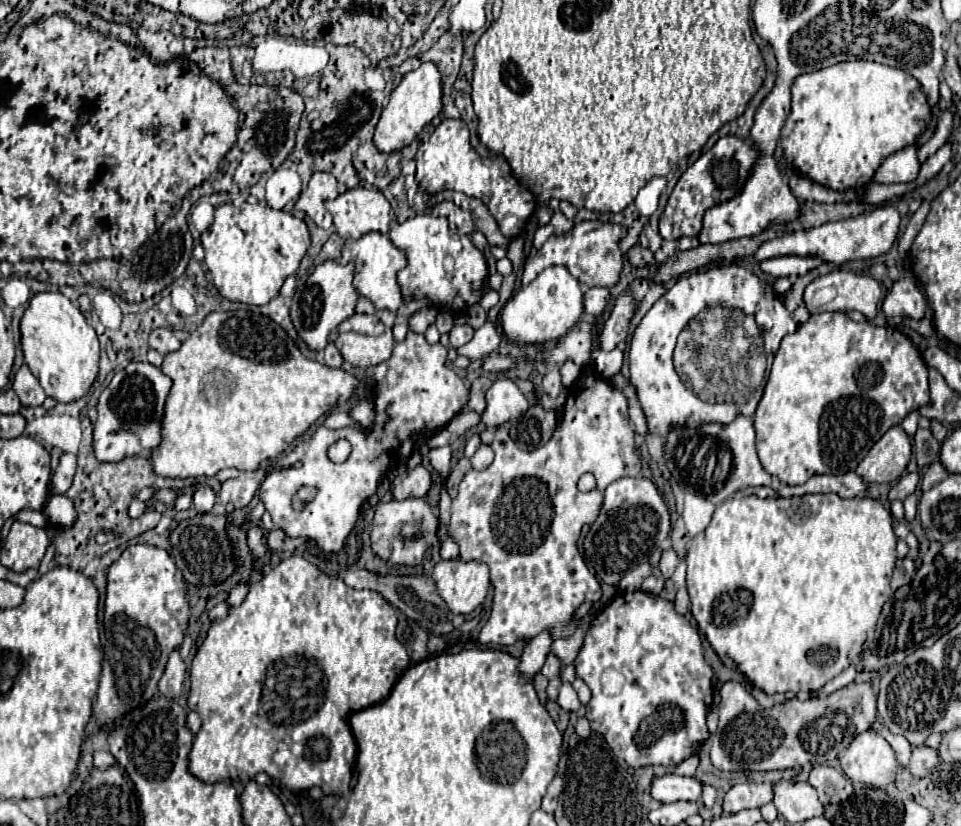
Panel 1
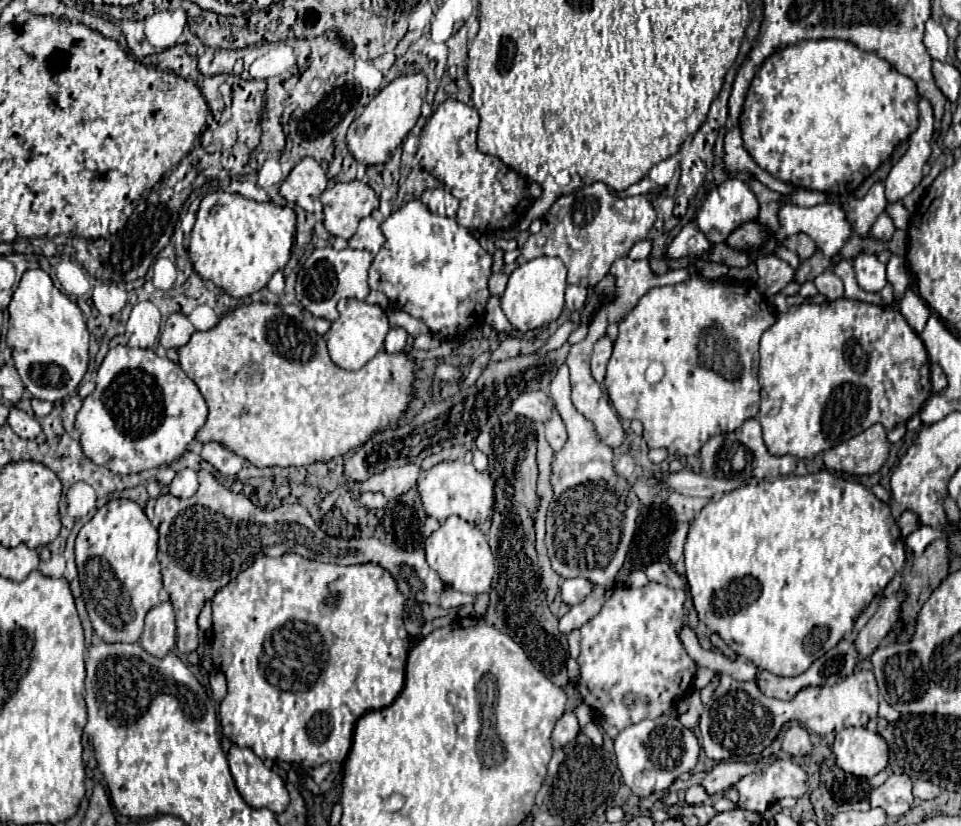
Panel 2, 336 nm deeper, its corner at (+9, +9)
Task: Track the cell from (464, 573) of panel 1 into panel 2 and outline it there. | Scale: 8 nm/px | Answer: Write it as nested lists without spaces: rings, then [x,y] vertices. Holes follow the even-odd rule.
[[[449,517],[427,541],[425,541],[425,553],[427,563],[431,569],[435,569],[441,577],[441,581],[461,593],[487,593],[495,575],[495,559],[489,549],[487,537],[467,521],[459,517]]]

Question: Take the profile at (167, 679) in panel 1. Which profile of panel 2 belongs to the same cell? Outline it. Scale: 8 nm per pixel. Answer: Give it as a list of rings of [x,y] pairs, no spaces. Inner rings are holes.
[[[169,601],[153,607],[145,619],[141,647],[153,657],[165,657],[175,647],[175,615]]]

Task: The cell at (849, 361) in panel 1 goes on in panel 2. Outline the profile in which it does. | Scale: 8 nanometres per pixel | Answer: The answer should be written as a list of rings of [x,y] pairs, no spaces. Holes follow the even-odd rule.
[[[849,299],[791,307],[787,315],[763,333],[759,355],[761,407],[757,419],[763,427],[763,439],[771,455],[811,459],[817,453],[825,453],[827,449],[863,433],[875,423],[881,423],[891,431],[895,425],[905,423],[919,413],[921,405],[931,395],[931,363],[927,349],[905,317],[893,307]]]

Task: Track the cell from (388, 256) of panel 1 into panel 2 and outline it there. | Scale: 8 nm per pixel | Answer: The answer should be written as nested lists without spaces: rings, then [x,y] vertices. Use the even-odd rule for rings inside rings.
[[[373,217],[361,219],[357,233],[349,239],[351,249],[367,249],[373,255],[377,255],[377,251],[381,249],[383,243],[385,243],[385,237],[383,237],[383,233],[379,229],[379,223]]]

